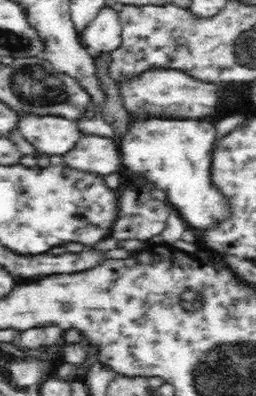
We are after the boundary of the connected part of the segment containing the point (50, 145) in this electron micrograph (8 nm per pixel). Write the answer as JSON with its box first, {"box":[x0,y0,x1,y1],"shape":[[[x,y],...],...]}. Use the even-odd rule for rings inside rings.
{"box":[18,114,83,156],"shape":[[[21,114],[18,130],[38,151],[56,156],[68,153],[83,133],[75,120],[50,114]]]}

